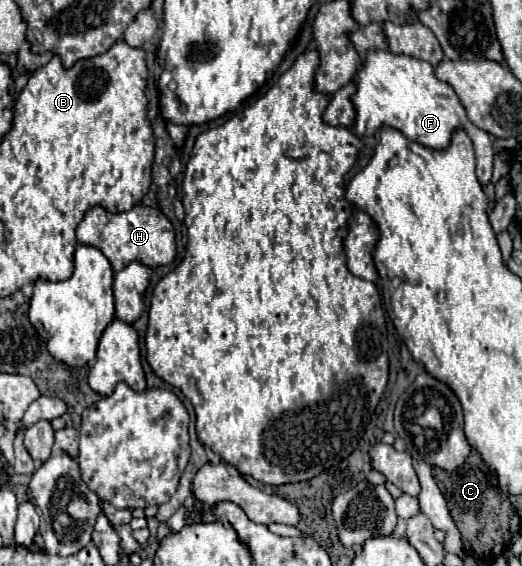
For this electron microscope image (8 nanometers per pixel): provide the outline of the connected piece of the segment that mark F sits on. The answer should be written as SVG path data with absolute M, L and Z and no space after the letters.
M389 50L367 52L367 58L357 72L357 92L353 96L353 104L357 112L355 132L359 136L373 136L375 132L379 132L379 128L391 126L425 148L445 150L451 144L453 130L465 130L475 146L479 182L485 186L491 180L495 154L491 136L469 122L455 90L435 76L429 62L411 56L397 56Z

